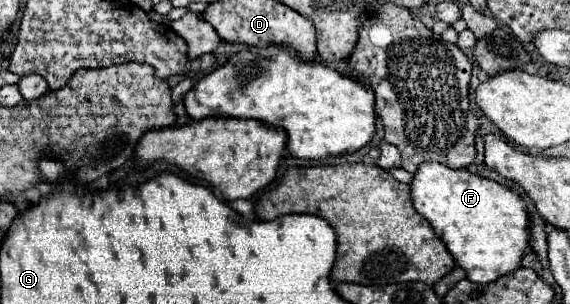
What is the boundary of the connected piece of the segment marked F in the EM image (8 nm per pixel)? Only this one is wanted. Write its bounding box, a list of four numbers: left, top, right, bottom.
[411,161,531,283]

